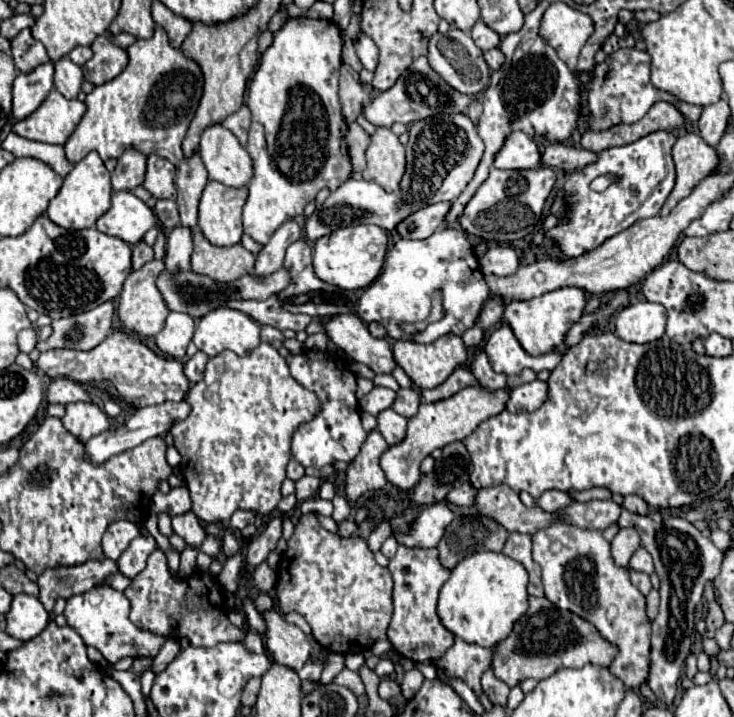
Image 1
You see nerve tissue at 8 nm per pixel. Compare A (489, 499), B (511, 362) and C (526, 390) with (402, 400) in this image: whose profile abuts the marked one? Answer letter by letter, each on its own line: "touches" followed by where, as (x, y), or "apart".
A: apart
B: apart
C: apart

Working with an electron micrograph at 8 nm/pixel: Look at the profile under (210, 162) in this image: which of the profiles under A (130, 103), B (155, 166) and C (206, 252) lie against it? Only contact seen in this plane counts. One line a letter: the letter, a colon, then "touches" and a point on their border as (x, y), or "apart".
A: touches (203, 165)
B: apart
C: apart

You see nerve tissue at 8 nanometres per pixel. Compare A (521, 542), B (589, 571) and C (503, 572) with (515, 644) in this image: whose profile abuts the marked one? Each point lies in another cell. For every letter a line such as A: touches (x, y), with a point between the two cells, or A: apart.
A: touches (536, 595)
B: touches (587, 621)
C: touches (515, 623)

